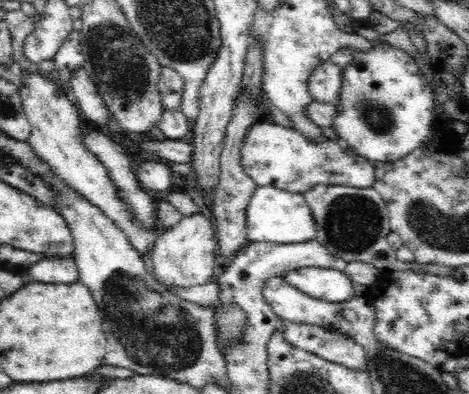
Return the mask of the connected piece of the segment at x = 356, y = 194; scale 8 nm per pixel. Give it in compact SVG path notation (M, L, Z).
M318 183L318 185L314 185L314 187L310 187L308 191L305 191L303 196L306 198L316 222L315 240L321 243L328 250L328 253L350 262L364 261L365 263L372 263L374 267L382 272L387 270L420 270L418 263L401 262L396 258L395 250L390 247L388 240L386 240L386 236L391 232L386 202L382 200L380 194L372 186L348 187L347 185Z

